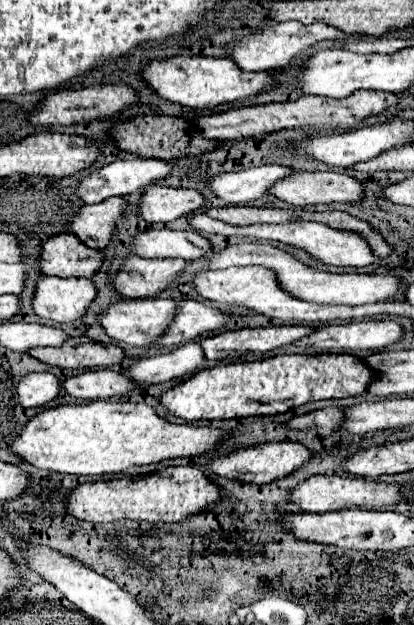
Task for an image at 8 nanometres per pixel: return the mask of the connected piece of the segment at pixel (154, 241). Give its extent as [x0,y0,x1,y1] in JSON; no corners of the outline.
[129,228,211,260]

